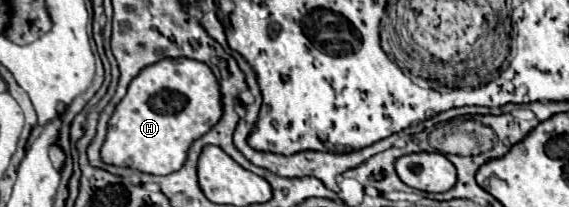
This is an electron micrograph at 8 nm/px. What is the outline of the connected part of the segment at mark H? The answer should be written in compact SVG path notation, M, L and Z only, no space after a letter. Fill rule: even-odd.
M166 58L146 66L130 82L128 94L110 118L100 154L106 164L166 176L184 166L192 142L202 138L220 118L222 94L212 70L198 60Z

